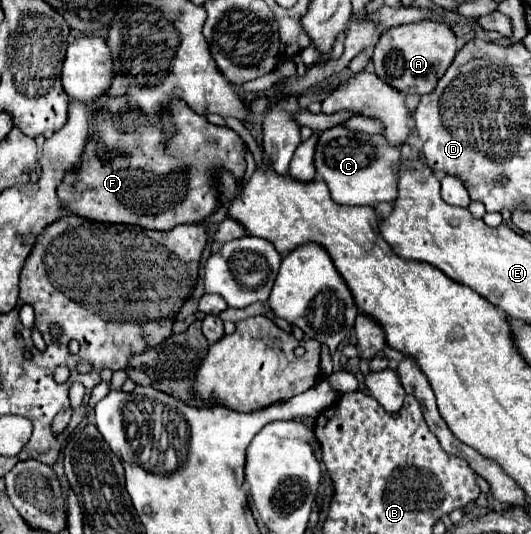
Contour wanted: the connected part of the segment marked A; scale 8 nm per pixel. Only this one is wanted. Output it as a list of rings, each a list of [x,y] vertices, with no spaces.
[[[420,21],[410,25],[398,25],[390,27],[382,33],[372,63],[376,69],[376,75],[386,81],[388,85],[400,89],[402,93],[430,93],[438,79],[444,75],[444,71],[450,67],[456,55],[456,35],[446,23],[440,21]]]

